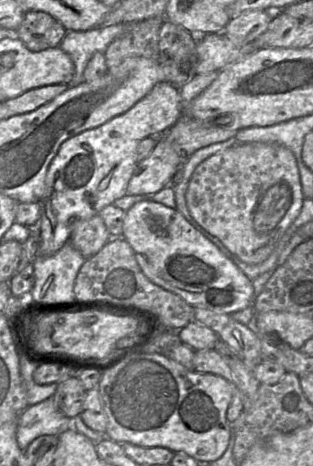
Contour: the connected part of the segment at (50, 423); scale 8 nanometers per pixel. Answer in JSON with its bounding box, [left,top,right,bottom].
[16,396,73,450]

